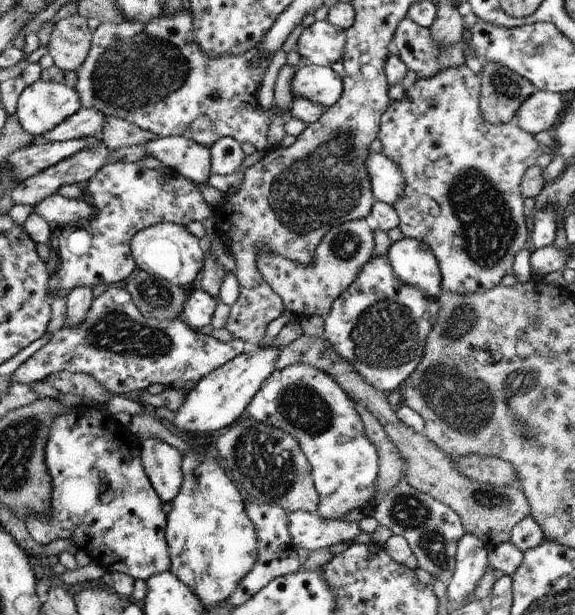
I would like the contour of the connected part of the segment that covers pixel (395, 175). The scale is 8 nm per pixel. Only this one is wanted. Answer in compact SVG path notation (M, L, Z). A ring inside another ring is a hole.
M382 152L369 153L366 157L366 171L377 201L394 206L404 195L404 175L400 167L388 157L384 157Z

